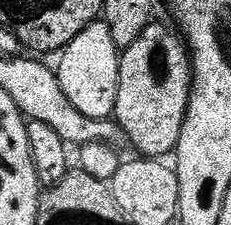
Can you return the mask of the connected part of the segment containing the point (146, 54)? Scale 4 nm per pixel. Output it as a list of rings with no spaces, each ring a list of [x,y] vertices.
[[[151,22],[121,53],[118,62],[118,89],[116,90],[116,106],[113,119],[126,135],[129,147],[134,147],[139,157],[166,158],[177,149],[180,142],[180,130],[184,126],[184,118],[190,101],[190,81],[192,79],[192,65],[186,41],[173,23],[158,24]]]

